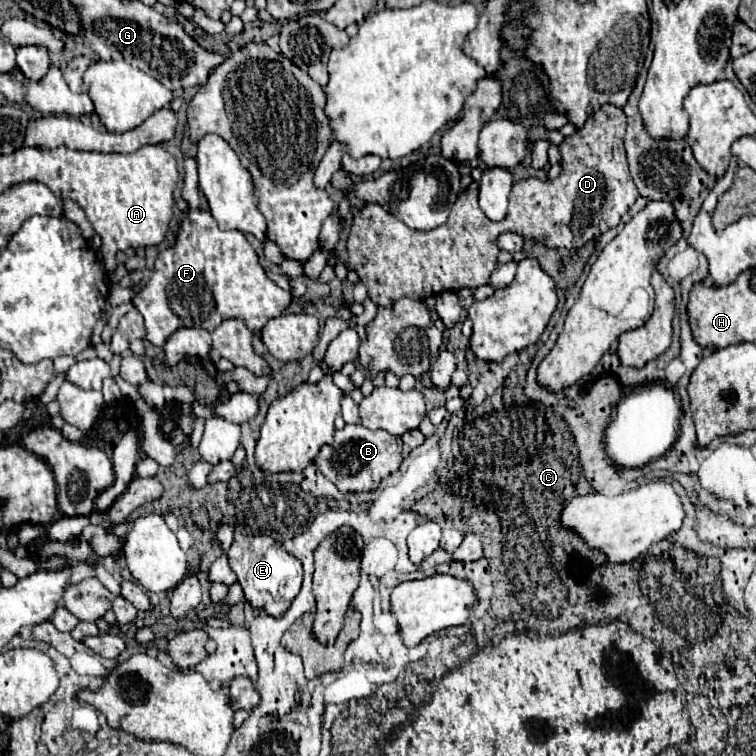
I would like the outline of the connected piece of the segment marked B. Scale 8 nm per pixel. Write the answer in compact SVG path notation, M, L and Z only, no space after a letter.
M347 424L343 430L335 432L331 446L321 448L315 462L323 476L339 486L341 492L371 492L387 474L399 470L403 460L401 446L401 438L385 430L369 430L363 424Z

